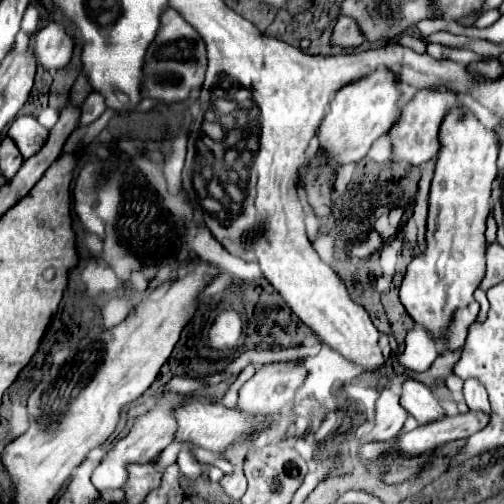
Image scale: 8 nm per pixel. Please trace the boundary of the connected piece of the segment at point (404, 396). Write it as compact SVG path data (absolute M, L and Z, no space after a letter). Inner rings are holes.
M407 380L401 388L401 406L419 422L419 424L427 424L433 422L441 416L445 416L443 408L439 406L437 398L433 396L433 392L417 382L417 380Z

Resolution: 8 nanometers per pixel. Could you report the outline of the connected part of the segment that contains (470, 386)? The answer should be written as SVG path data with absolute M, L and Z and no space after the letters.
M473 378L465 380L463 396L465 396L465 402L467 402L469 410L485 412L485 414L491 412L491 406L489 406L489 400L487 400L487 392L485 392L485 388L477 380L473 380Z

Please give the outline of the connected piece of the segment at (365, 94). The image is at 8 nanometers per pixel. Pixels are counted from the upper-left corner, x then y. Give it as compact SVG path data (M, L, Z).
M377 68L343 86L331 100L329 112L319 126L319 142L321 148L327 150L329 160L333 160L337 166L343 166L365 158L371 144L379 136L387 134L395 124L399 116L399 98L399 76L387 68Z

